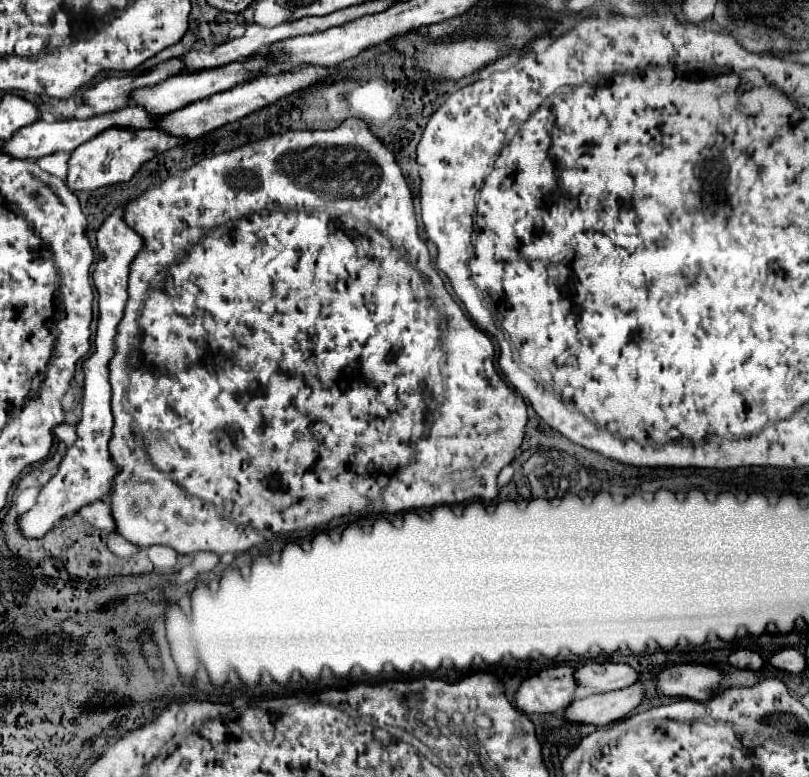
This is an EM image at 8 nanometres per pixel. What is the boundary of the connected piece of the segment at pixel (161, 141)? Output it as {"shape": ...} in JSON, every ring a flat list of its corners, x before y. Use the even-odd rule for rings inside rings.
{"shape":[[106,129,104,133,96,135,88,143,82,143,76,147,76,151,70,157,70,169,68,169,68,187,72,191,92,191,104,185,114,185,120,181,128,181,142,163,152,159,154,155,182,145,184,139,170,139,170,135,162,135,154,129]]}

